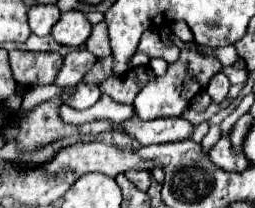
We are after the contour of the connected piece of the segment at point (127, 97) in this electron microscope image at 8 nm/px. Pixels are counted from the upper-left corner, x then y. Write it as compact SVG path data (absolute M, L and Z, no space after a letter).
M137 66L137 68L129 68L121 76L107 78L101 84L101 88L105 88L105 94L109 94L113 100L117 100L121 104L131 104L135 100L137 92L145 86L145 82L149 82L153 78L155 78L155 74L149 66Z

